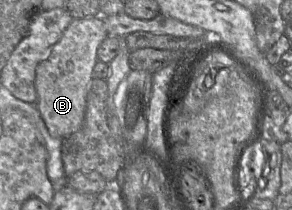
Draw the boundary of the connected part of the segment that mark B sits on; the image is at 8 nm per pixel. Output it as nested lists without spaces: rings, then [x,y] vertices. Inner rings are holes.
[[[85,17],[72,20],[61,39],[53,46],[50,55],[36,67],[36,106],[51,136],[64,139],[83,125],[89,83],[98,61],[97,50],[108,36],[103,17]]]

